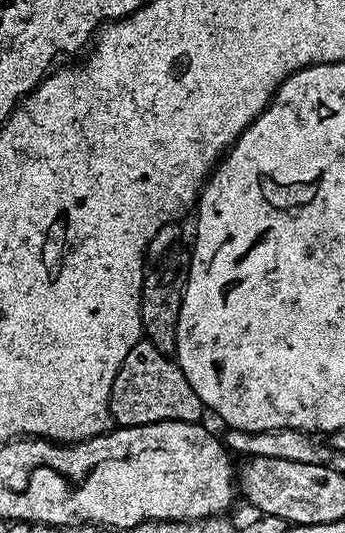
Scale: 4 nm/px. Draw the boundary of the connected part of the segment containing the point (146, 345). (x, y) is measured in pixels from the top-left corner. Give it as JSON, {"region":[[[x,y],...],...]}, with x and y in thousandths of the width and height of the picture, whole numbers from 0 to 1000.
{"region":[[[426,640],[388,647],[388,655],[365,662],[365,677],[354,677],[342,707],[330,707],[313,771],[336,801],[435,797],[458,790],[577,794],[594,784],[588,779],[597,779],[588,752],[574,737],[562,737],[551,715],[539,715],[507,672],[472,666]]]}

